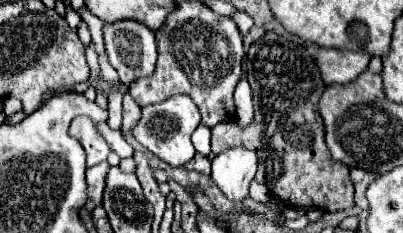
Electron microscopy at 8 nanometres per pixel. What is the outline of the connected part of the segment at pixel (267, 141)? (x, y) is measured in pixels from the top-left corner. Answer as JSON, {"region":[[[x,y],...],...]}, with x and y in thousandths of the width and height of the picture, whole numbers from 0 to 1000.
{"region":[[[660,142],[645,176],[625,185],[615,210],[610,339],[630,399],[630,511],[620,536],[600,545],[591,528],[546,528],[526,554],[526,665],[541,665],[571,631],[610,631],[640,657],[640,785],[655,785],[670,828],[720,888],[789,888],[799,906],[844,906],[878,880],[878,794],[864,751],[864,708],[834,700],[804,614],[804,528],[789,494],[789,425],[809,382],[794,305],[759,219],[759,202],[685,150]]]}

